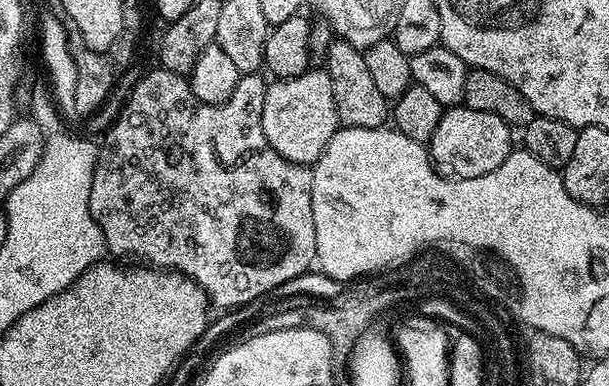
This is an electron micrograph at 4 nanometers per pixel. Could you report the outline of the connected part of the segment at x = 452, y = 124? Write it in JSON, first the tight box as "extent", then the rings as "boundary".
{"extent":[430,103,513,177],"boundary":[[[461,103],[455,107],[445,108],[438,127],[430,142],[430,156],[441,170],[456,177],[481,177],[490,175],[512,154],[513,130],[498,115],[486,111],[474,111]]]}

